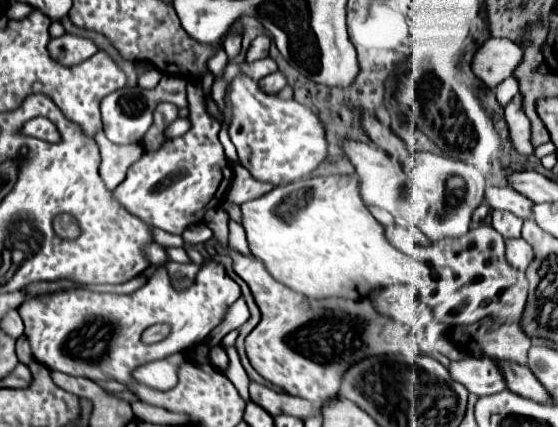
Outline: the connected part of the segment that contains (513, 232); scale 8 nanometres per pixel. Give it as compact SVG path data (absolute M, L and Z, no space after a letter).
M493 211L491 213L493 217L493 227L505 237L519 237L521 235L521 227L523 227L523 219L515 217L513 213L507 213L507 211Z

